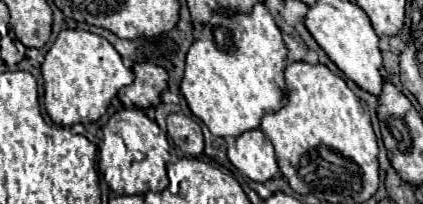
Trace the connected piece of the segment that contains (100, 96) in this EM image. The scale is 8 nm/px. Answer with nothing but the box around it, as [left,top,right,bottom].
[41,30,135,126]

